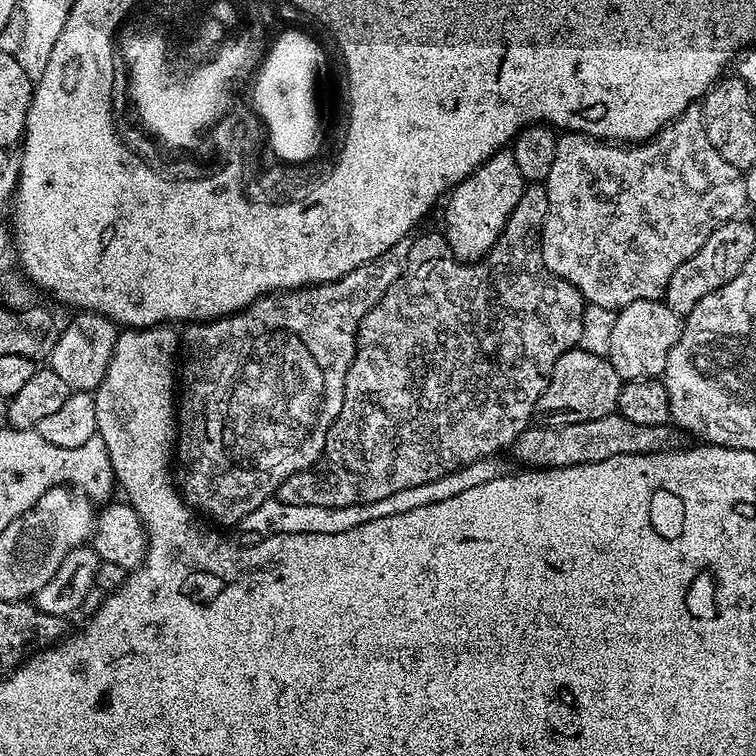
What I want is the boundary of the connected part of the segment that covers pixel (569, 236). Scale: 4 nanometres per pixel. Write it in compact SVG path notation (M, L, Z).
M699 103L691 104L688 109L676 120L671 120L665 128L661 128L657 136L651 136L643 142L632 142L625 146L620 142L605 142L596 140L592 136L583 136L577 132L564 132L557 135L558 150L554 153L554 163L546 181L548 190L548 213L544 228L540 231L540 245L542 246L542 258L544 265L548 267L553 276L562 278L573 284L585 301L598 306L606 306L613 310L619 310L630 306L630 302L639 300L660 300L664 295L670 277L686 258L694 258L698 250L722 226L727 220L735 220L741 215L744 203L748 200L748 184L744 181L745 173L741 169L730 166L714 146L710 146L710 138L706 134L706 122L704 121L704 109Z

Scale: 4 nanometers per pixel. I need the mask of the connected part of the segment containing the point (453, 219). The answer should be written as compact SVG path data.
M501 150L452 189L447 197L448 209L444 212L442 234L459 260L481 260L492 249L504 233L506 222L510 214L514 214L514 206L518 206L525 187L526 182L522 174L518 174L518 166L514 166L511 151Z

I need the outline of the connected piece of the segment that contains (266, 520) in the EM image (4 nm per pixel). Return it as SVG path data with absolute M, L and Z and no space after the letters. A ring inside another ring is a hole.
M492 458L477 460L475 464L466 464L459 471L451 472L450 475L434 482L426 482L422 486L410 486L410 490L400 490L398 494L390 494L390 498L369 500L366 504L355 504L345 508L294 506L282 502L279 498L273 498L258 506L258 510L248 514L242 522L242 528L248 532L257 532L255 535L260 538L282 534L342 534L346 530L354 530L376 518L402 514L406 510L418 510L418 506L430 506L434 502L454 498L454 494L462 494L462 490L470 490L470 486L482 486L482 482L490 482L501 475L502 468L499 468L496 462Z

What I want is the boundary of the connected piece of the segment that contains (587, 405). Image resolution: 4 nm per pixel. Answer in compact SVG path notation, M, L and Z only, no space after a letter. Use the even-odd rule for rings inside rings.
M575 347L558 362L550 374L550 382L536 403L536 412L549 428L561 428L574 422L590 422L594 418L606 418L616 412L621 378L609 360L598 354L590 354L582 347Z

